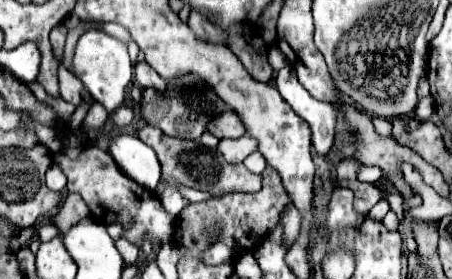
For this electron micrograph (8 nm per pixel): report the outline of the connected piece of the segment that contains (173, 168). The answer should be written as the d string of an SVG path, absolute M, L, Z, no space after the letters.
M144 125L138 131L138 139L144 141L146 145L150 145L156 151L158 161L162 165L162 179L166 179L166 181L176 179L186 187L192 187L192 189L198 189L198 191L208 191L208 193L214 193L214 195L224 195L224 193L234 193L234 191L256 193L262 187L262 175L250 173L242 163L238 163L238 165L226 163L218 155L216 149L202 147L196 141L168 137L152 125Z

